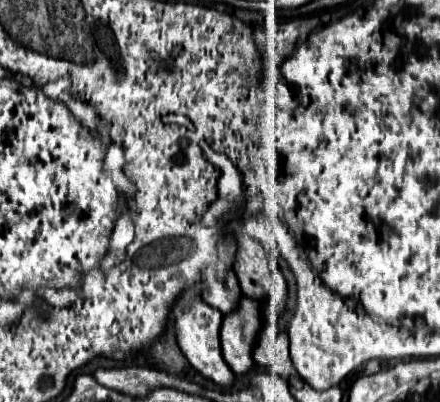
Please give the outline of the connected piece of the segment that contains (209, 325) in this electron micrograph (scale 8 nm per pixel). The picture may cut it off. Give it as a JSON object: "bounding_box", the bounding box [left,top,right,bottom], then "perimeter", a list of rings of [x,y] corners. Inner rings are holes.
{"bounding_box":[175,300,233,386],"perimeter":[[[193,300],[193,304],[181,312],[175,320],[175,336],[179,342],[179,348],[183,350],[183,354],[187,356],[187,360],[191,362],[191,366],[201,372],[205,378],[213,380],[215,384],[227,386],[233,384],[233,372],[229,370],[229,366],[225,366],[225,360],[221,358],[221,344],[219,344],[219,326],[221,326],[221,318],[223,314],[217,312],[215,308],[211,308],[209,304],[205,304],[203,300]]]}

